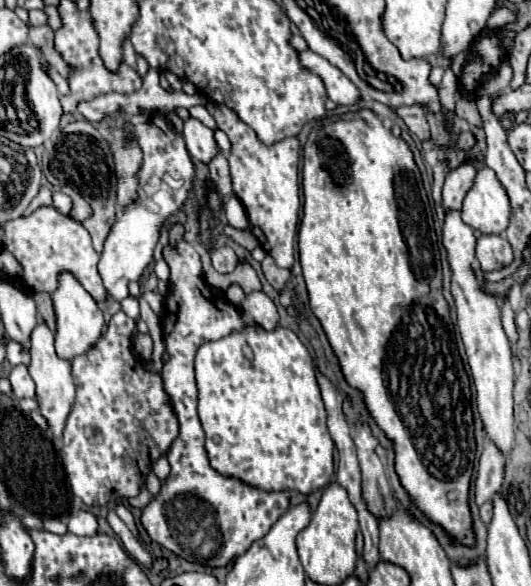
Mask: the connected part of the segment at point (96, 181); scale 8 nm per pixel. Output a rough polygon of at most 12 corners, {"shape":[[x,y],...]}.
{"shape":[[71,121],[41,157],[51,185],[69,183],[93,207],[83,227],[97,253],[115,223],[109,143]]}

